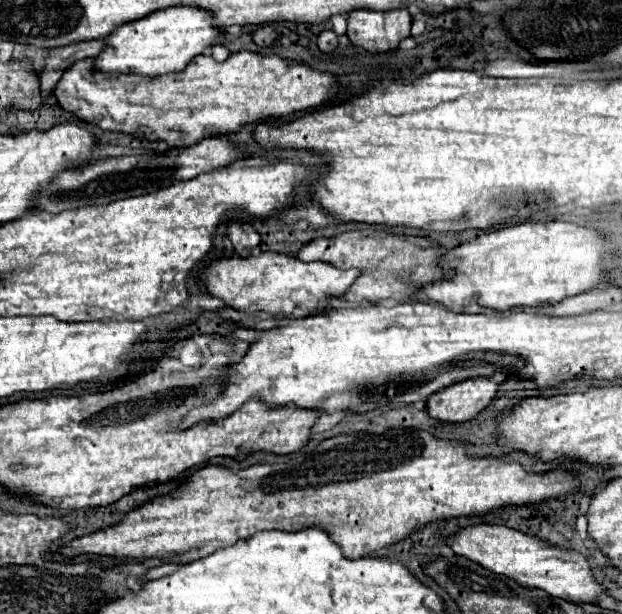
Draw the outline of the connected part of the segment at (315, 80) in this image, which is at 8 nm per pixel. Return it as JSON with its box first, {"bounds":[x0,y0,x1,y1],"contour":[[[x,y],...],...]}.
{"bounds":[54,52,338,148],"contour":[[[254,52],[230,54],[224,62],[200,54],[182,72],[156,78],[96,72],[92,60],[80,60],[62,74],[54,88],[60,106],[82,120],[102,130],[126,132],[146,140],[166,140],[172,148],[192,146],[210,136],[232,134],[240,126],[262,118],[280,118],[318,108],[336,92],[338,84],[328,72]]]}

